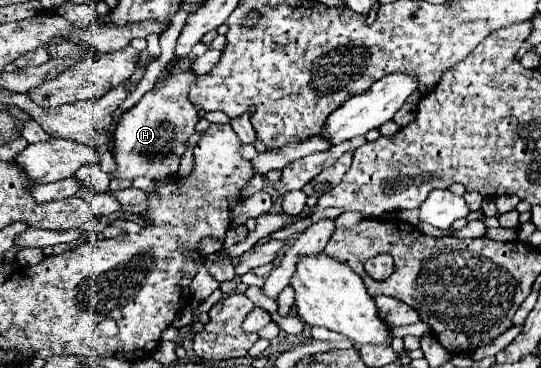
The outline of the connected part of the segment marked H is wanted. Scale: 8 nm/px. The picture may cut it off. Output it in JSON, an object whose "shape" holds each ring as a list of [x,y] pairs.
{"shape":[[[193,71],[167,73],[163,85],[157,91],[149,91],[143,99],[131,107],[119,121],[115,131],[115,161],[117,171],[113,177],[135,179],[171,179],[179,169],[179,159],[185,151],[185,141],[193,135],[195,123],[199,121],[197,109],[187,99],[189,85],[195,81]]]}

